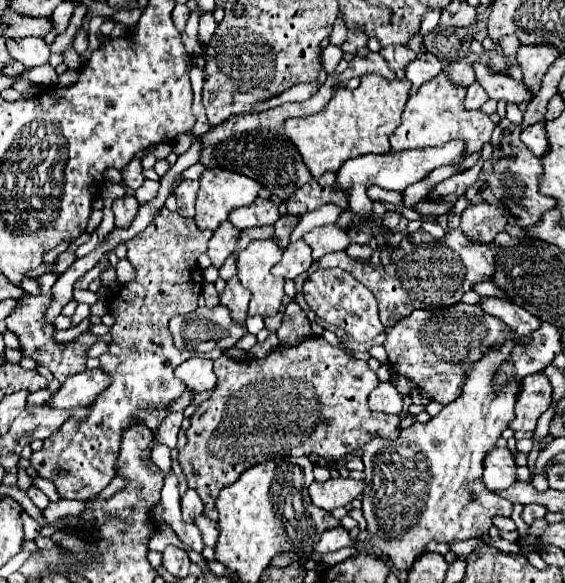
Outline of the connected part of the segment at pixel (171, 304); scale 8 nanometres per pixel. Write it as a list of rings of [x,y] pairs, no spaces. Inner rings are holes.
[[[162,207],[160,213],[154,217],[154,221],[140,235],[136,235],[126,243],[128,261],[136,269],[136,279],[106,299],[108,313],[116,319],[116,323],[110,329],[112,335],[110,351],[100,357],[102,369],[112,379],[110,387],[106,387],[106,391],[102,391],[98,399],[94,399],[94,405],[90,405],[90,415],[86,415],[86,423],[74,423],[74,419],[70,419],[70,423],[64,423],[58,431],[54,431],[54,435],[44,439],[42,449],[34,451],[30,457],[30,463],[38,471],[38,475],[42,479],[52,481],[62,499],[96,497],[116,475],[114,467],[122,445],[122,431],[138,423],[138,417],[134,413],[140,409],[168,409],[186,391],[186,387],[174,377],[174,369],[196,353],[180,351],[174,347],[172,335],[168,331],[168,321],[174,315],[190,313],[194,311],[194,307],[198,307],[196,301],[202,293],[204,277],[196,259],[200,253],[206,253],[210,235],[212,231],[198,229],[192,219],[182,219],[182,215]]]

